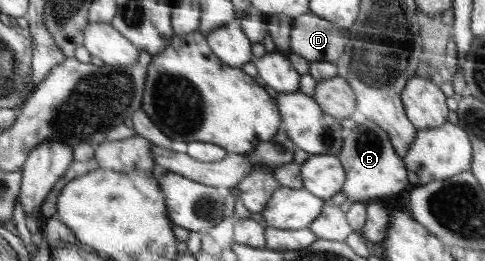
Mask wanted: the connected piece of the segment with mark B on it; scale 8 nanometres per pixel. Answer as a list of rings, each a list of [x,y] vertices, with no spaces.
[[[366,119],[352,130],[348,130],[337,155],[344,164],[347,180],[343,188],[346,199],[356,203],[367,203],[371,200],[383,199],[392,194],[399,193],[408,186],[408,168],[403,158],[397,154],[389,134],[376,122]]]

